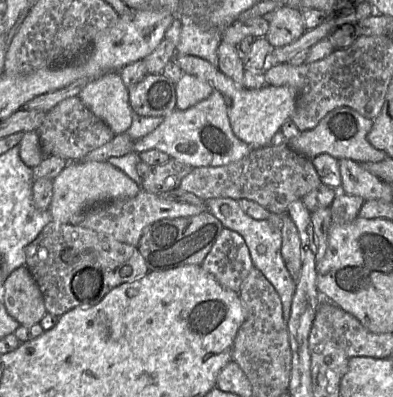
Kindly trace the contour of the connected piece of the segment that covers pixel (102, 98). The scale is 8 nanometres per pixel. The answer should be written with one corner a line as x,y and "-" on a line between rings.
118,72
92,80
79,92
78,97
115,134
126,132
131,126
128,88

